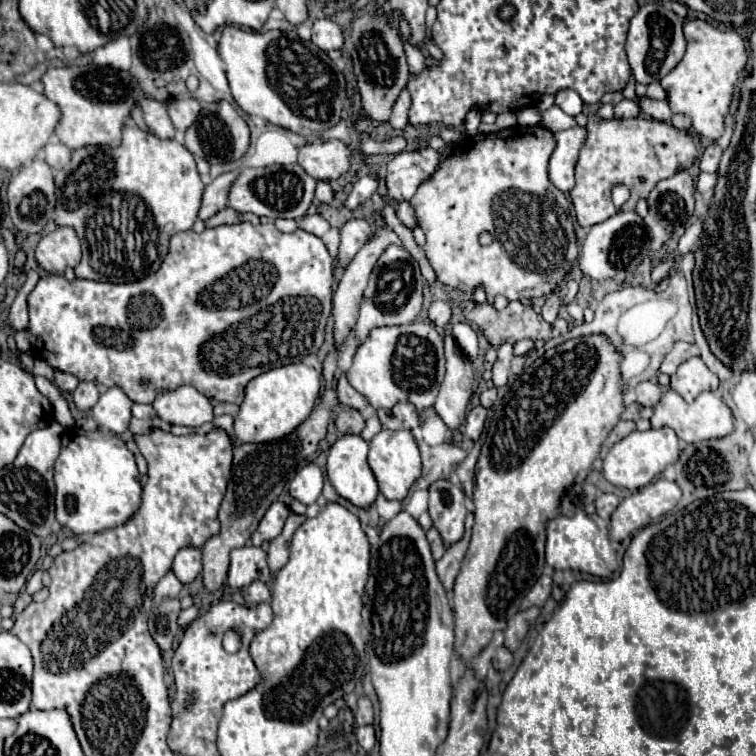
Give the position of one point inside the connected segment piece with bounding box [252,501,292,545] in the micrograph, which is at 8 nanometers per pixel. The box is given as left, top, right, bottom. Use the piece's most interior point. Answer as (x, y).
(271, 525)

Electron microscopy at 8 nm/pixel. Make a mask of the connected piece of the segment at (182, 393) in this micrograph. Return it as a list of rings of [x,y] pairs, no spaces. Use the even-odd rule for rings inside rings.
[[[182,385],[174,391],[158,391],[152,405],[158,417],[172,425],[200,427],[214,419],[210,399],[190,385]]]

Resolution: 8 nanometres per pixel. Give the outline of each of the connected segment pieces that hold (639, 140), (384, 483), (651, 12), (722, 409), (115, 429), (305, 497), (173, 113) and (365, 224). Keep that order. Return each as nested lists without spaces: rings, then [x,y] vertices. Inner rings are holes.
[[[590,115],[586,129],[588,139],[576,163],[576,185],[570,191],[578,223],[582,227],[592,227],[618,213],[612,203],[614,185],[628,185],[630,199],[622,205],[622,211],[632,211],[636,201],[642,197],[646,199],[658,181],[668,179],[678,171],[690,169],[698,159],[698,149],[690,133],[664,121],[642,117],[598,121],[594,115]],[[638,179],[644,179],[644,185],[638,185]]]
[[[382,429],[372,441],[370,441],[370,453],[368,453],[368,465],[378,481],[380,493],[386,499],[398,499],[402,501],[408,495],[408,489],[412,483],[420,477],[420,451],[418,445],[412,437],[410,431],[392,431],[392,429]]]
[[[646,3],[632,17],[630,29],[628,29],[628,41],[626,41],[626,55],[628,55],[628,63],[638,83],[648,85],[652,81],[660,81],[680,63],[686,51],[686,39],[682,35],[682,25],[684,21],[674,11],[662,7],[660,3]],[[650,21],[656,21],[656,45],[650,35]]]
[[[666,391],[662,395],[662,399],[654,405],[654,415],[650,419],[652,427],[658,429],[658,427],[672,427],[678,435],[678,439],[686,441],[686,443],[698,443],[698,441],[706,441],[706,439],[720,439],[720,437],[726,437],[732,433],[734,429],[734,417],[732,417],[732,411],[728,409],[728,405],[716,395],[716,393],[702,393],[696,397],[694,403],[686,403],[676,391]]]
[[[110,387],[100,395],[98,403],[90,411],[90,417],[84,419],[84,429],[106,429],[112,433],[124,433],[132,417],[130,407],[132,401],[128,399],[128,395],[120,387]]]
[[[310,463],[304,469],[300,469],[296,477],[290,481],[290,495],[306,505],[312,505],[322,493],[322,485],[324,485],[324,475],[320,467]]]
[[[194,97],[174,99],[168,103],[168,115],[180,133],[184,133],[194,123],[198,113],[200,113],[200,103]]]
[[[350,219],[340,229],[340,247],[338,247],[338,265],[342,269],[348,267],[350,259],[360,251],[362,243],[372,235],[374,225],[364,219]]]

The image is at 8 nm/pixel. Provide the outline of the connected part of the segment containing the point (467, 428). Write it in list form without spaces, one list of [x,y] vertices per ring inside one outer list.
[[[482,405],[474,407],[474,409],[468,413],[468,417],[466,417],[466,423],[464,423],[464,429],[462,429],[464,435],[466,435],[468,439],[476,441],[476,439],[480,437],[482,429],[484,429],[484,421],[486,421],[486,409],[484,409]]]

